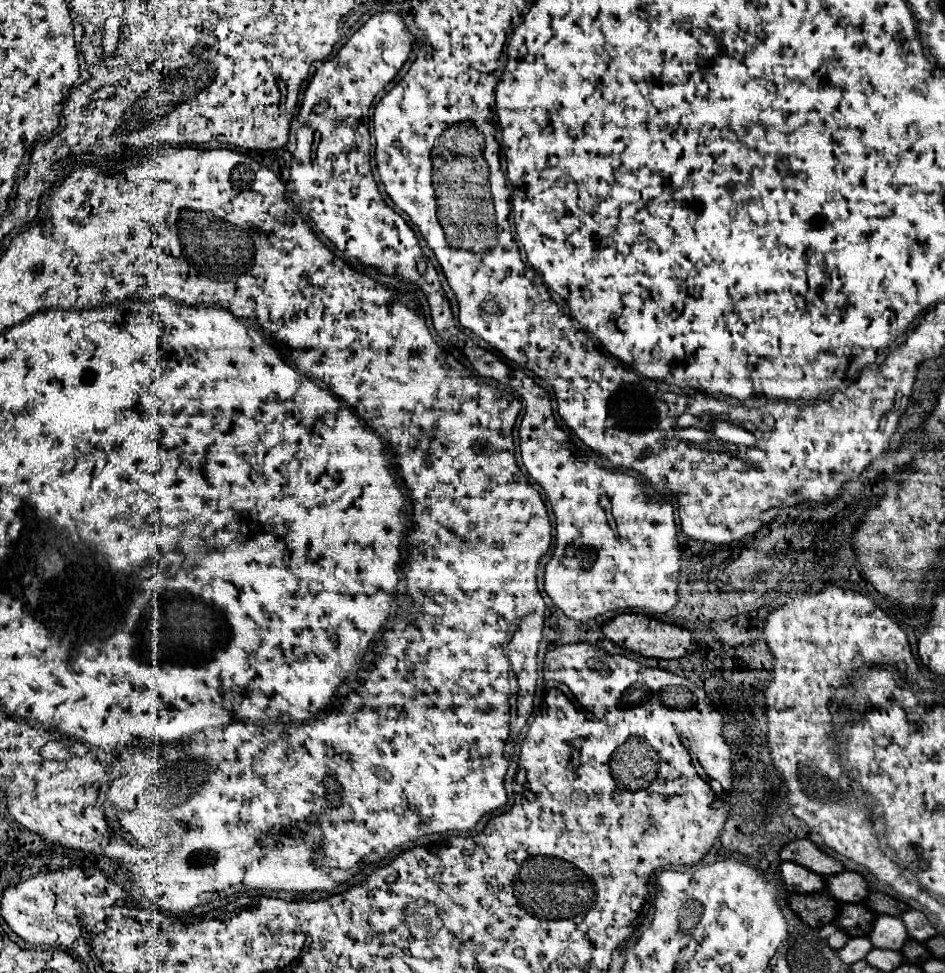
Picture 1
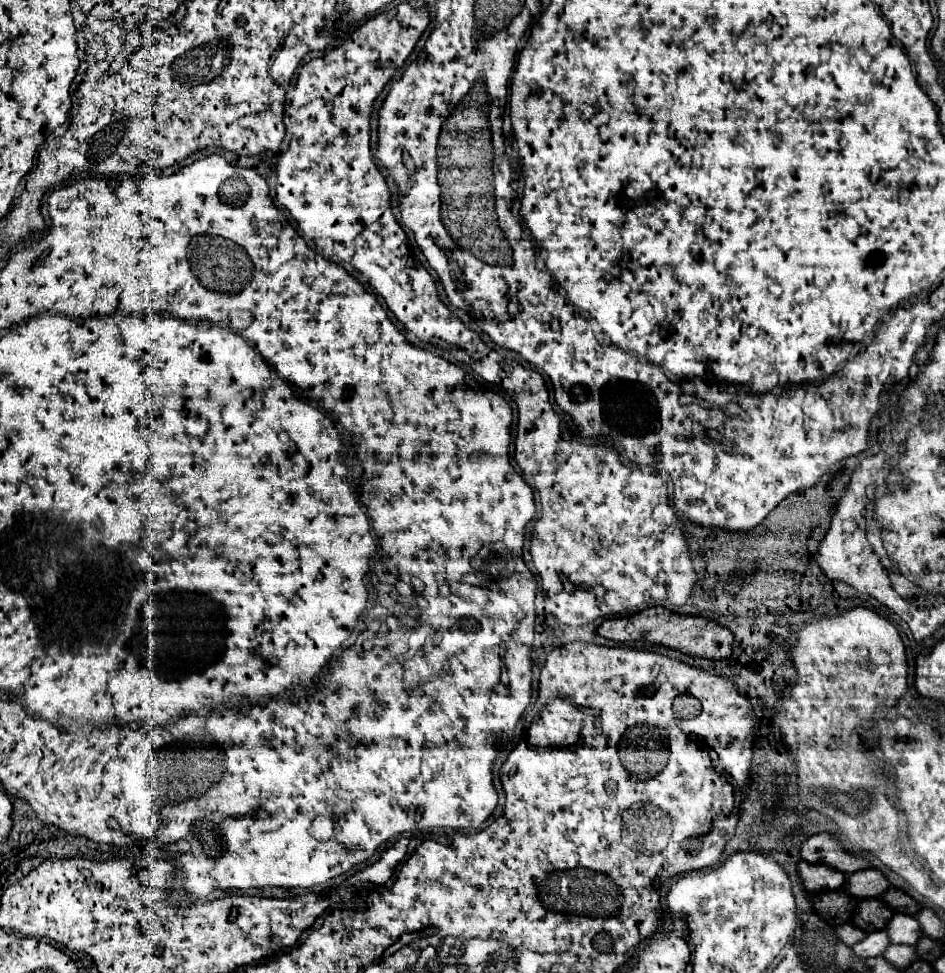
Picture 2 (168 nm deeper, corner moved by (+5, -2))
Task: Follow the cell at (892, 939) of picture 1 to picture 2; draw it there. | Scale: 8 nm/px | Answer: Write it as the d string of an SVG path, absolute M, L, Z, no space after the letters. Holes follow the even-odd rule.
M894 914L892 920L888 922L886 932L892 944L912 944L914 946L918 938L922 936L918 920L914 920L914 916L908 916L908 914Z

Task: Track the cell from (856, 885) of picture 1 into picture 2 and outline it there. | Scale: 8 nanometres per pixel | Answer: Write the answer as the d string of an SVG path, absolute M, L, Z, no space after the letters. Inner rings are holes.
M876 868L858 870L846 878L846 888L856 898L878 898L888 890L888 886L888 878Z

